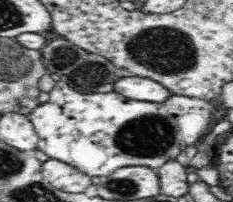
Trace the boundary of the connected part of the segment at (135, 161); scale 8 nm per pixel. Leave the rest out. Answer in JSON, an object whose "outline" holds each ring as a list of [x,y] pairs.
{"outline":[[[61,78],[49,91],[49,100],[27,117],[38,134],[37,150],[90,176],[105,177],[126,166],[160,169],[187,146],[198,146],[210,132],[213,102],[172,95],[166,104],[131,100],[116,91],[82,93]]]}

